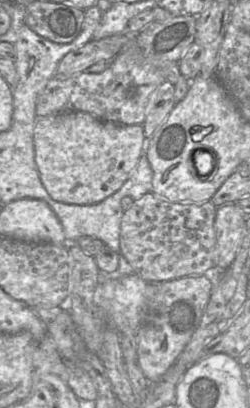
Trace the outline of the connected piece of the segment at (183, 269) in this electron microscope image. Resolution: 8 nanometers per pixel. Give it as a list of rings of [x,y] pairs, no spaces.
[[[146,193],[123,214],[120,224],[120,251],[133,273],[148,282],[162,282],[192,275],[203,275],[217,264],[214,221],[217,207],[211,202],[183,204]]]

